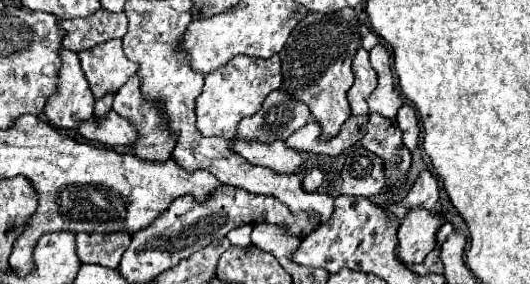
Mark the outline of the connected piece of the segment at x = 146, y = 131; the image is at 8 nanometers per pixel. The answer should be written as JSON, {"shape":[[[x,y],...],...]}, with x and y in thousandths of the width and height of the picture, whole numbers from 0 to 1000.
{"shape":[[[247,271],[221,327],[213,349],[213,391],[225,398],[228,412],[240,412],[240,426],[247,426],[247,447],[258,454],[262,482],[243,511],[247,546],[258,546],[270,567],[285,567],[285,574],[308,574],[323,553],[323,532],[330,518],[330,489],[326,475],[308,447],[304,426],[304,391],[292,384],[292,370],[281,370],[270,342],[266,342],[266,278],[262,271]]]}

